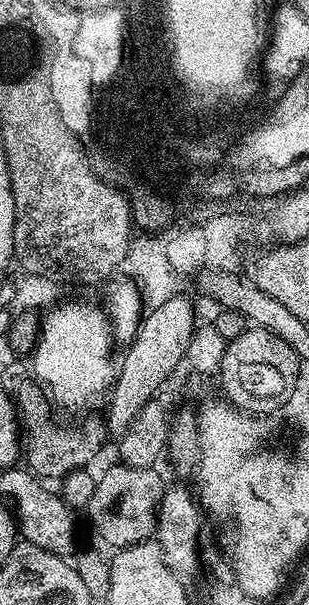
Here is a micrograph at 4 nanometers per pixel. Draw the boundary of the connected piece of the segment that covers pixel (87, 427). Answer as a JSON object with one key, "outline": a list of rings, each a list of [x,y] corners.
{"outline":[[[26,378],[16,394],[16,406],[20,420],[20,431],[24,436],[24,463],[35,476],[43,480],[61,481],[68,473],[89,468],[90,462],[102,451],[108,440],[105,422],[99,419],[86,419],[75,427],[61,423],[54,416],[55,408],[42,384],[33,378]]]}

